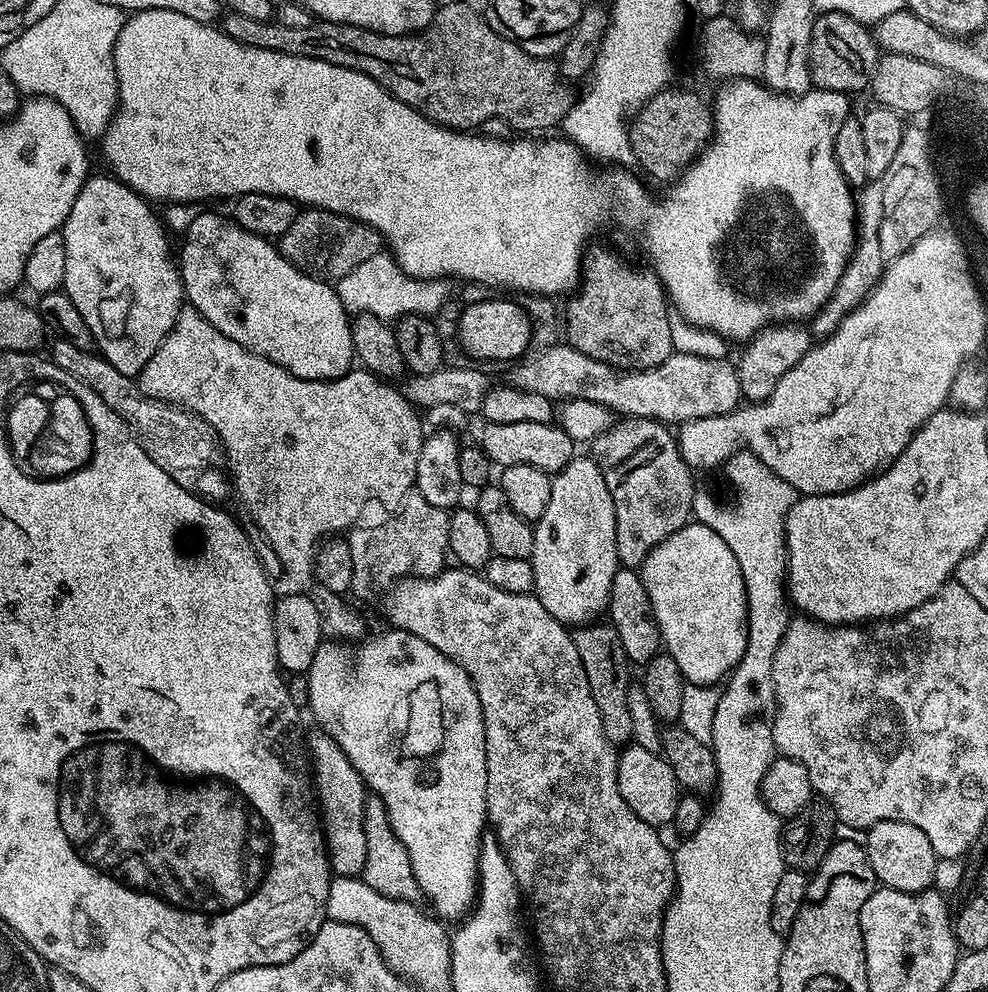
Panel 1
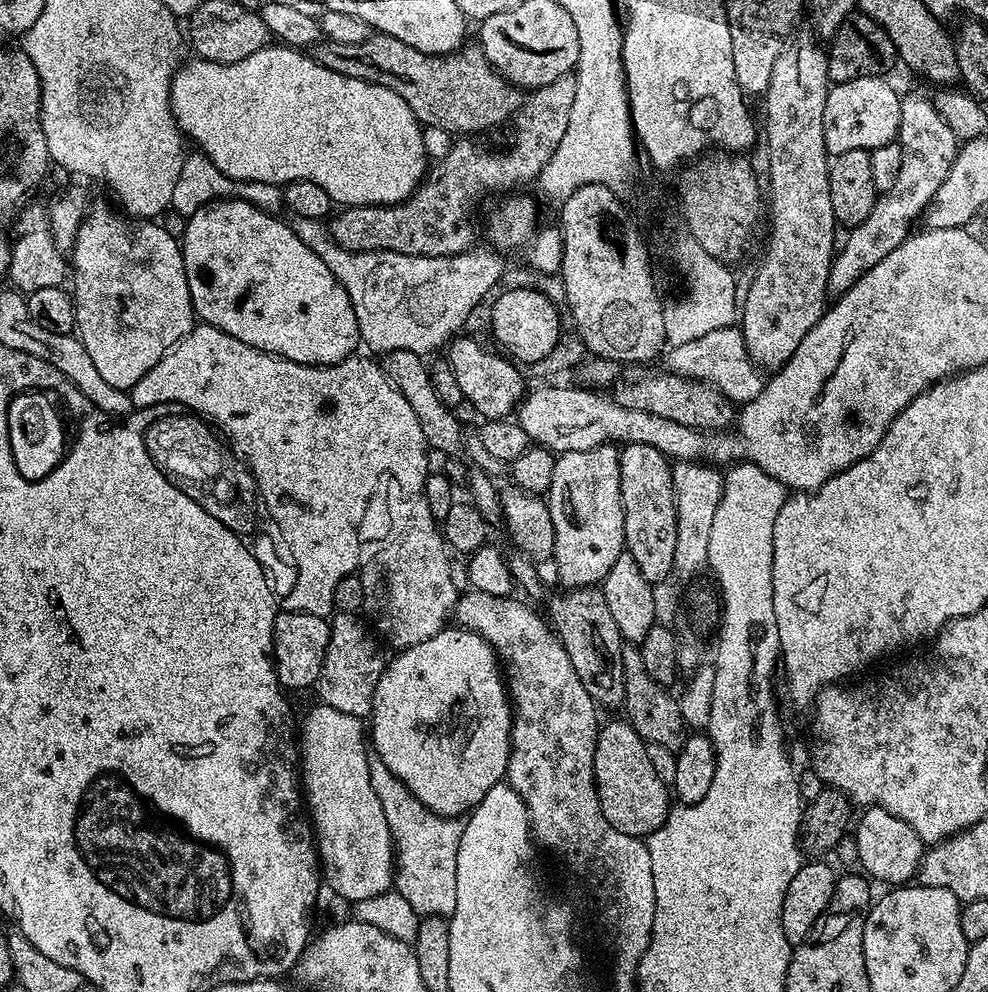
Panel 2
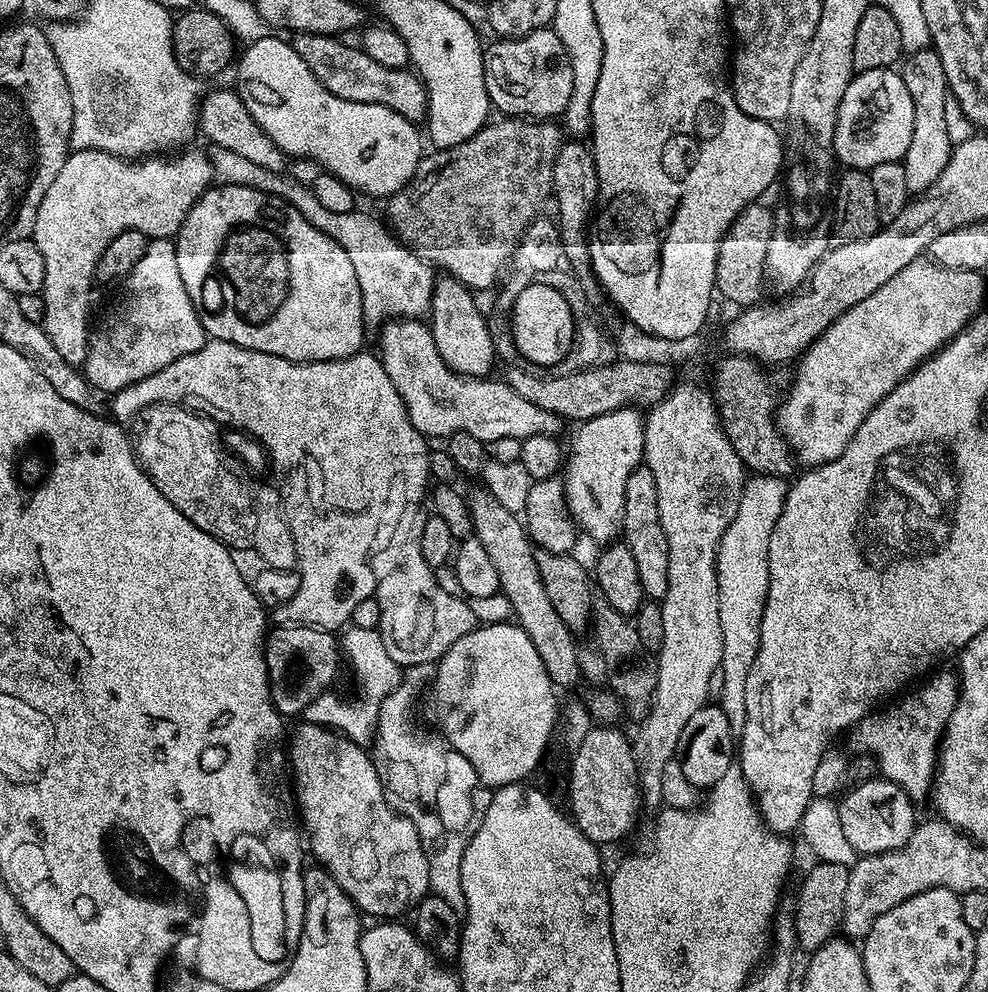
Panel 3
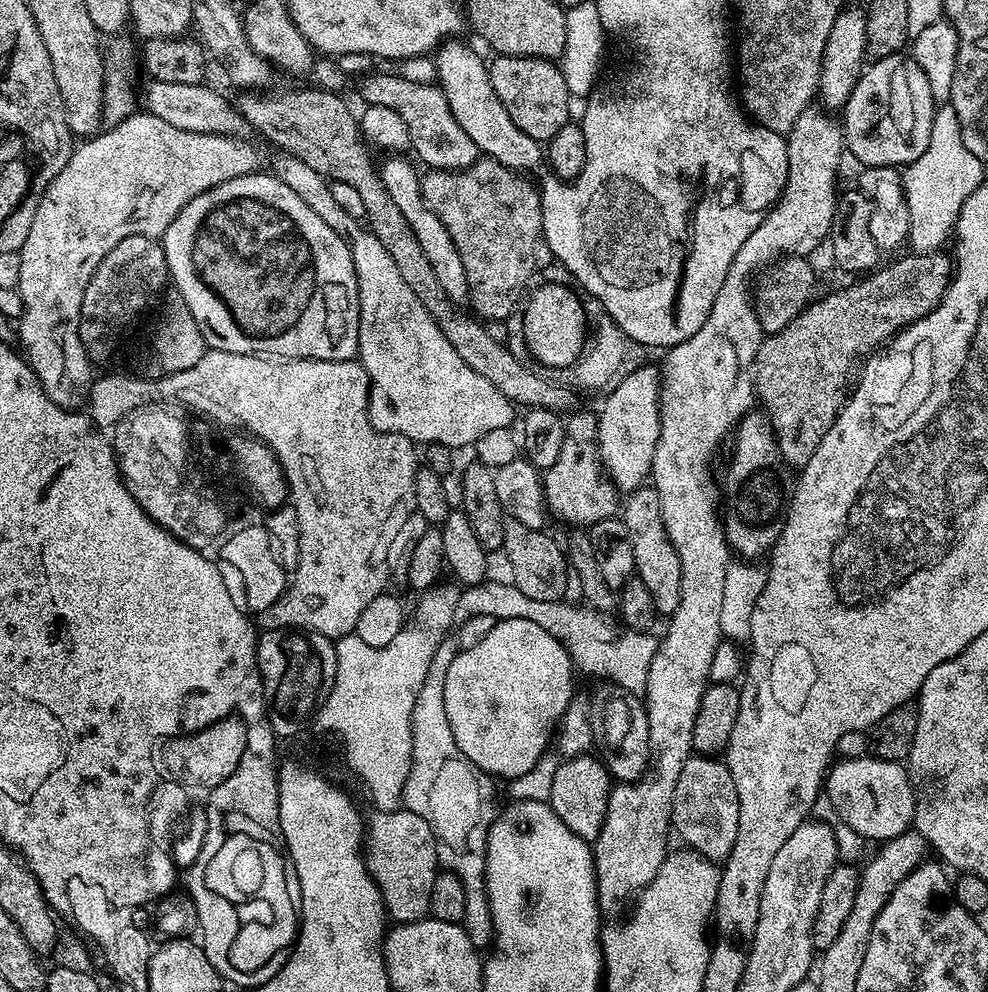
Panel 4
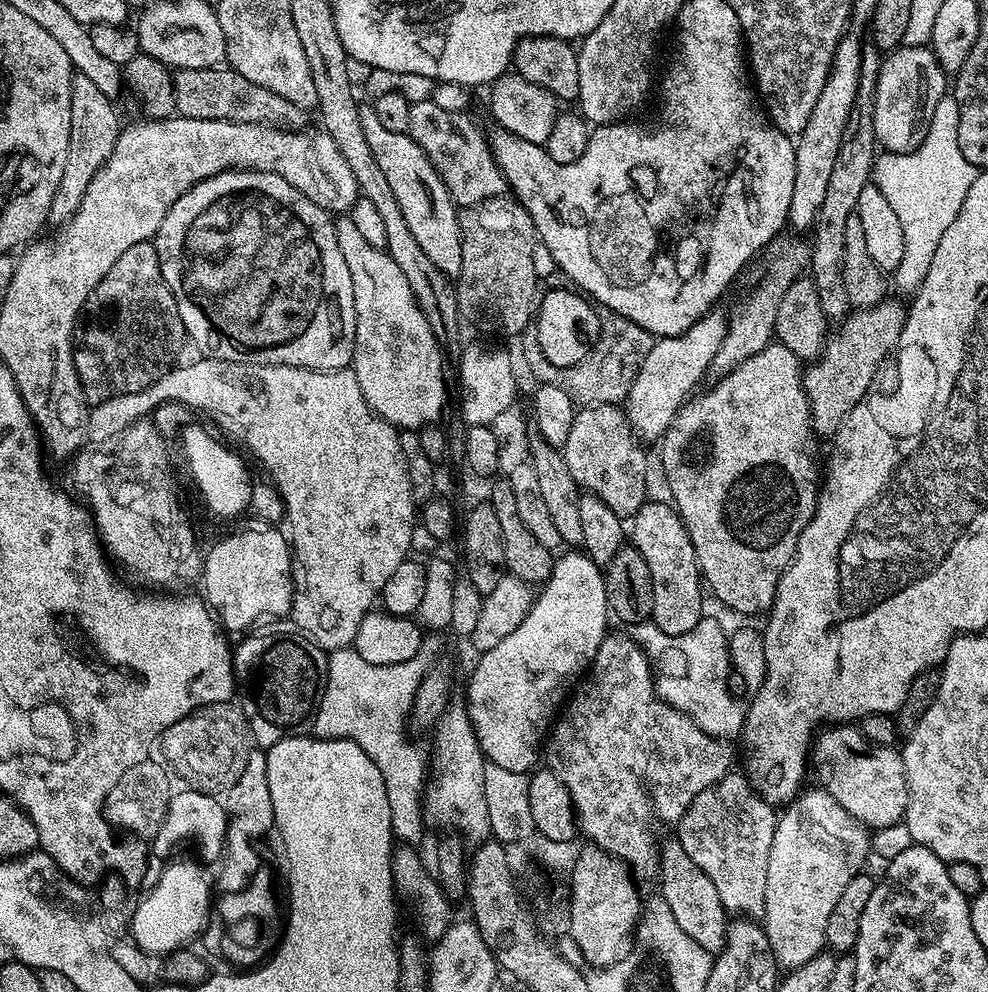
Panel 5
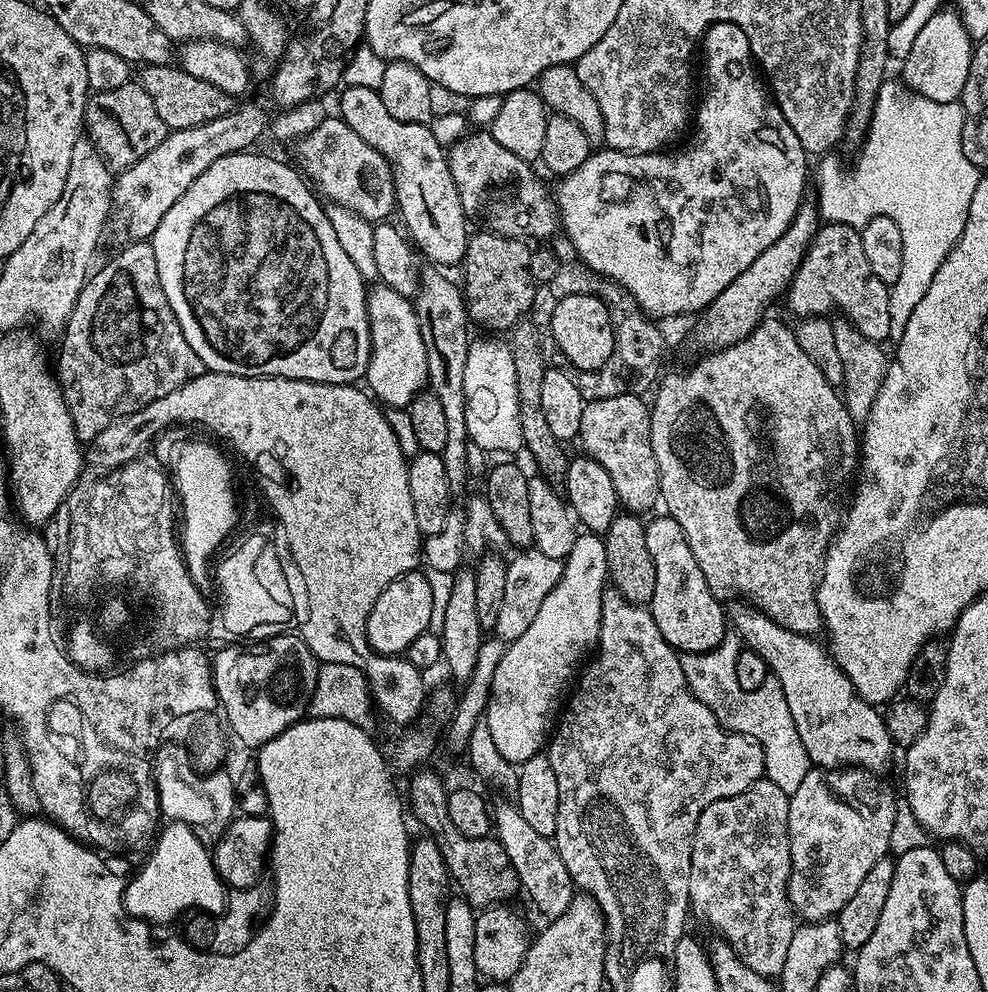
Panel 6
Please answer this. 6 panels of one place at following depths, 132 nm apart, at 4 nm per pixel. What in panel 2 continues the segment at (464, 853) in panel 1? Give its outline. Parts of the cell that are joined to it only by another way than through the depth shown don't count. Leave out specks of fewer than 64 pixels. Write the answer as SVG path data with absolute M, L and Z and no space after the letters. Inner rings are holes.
M445 626L434 638L426 638L426 642L418 642L418 646L399 649L396 656L387 661L384 672L378 678L376 689L373 692L372 712L370 715L370 744L376 753L390 766L390 770L405 786L422 802L422 806L429 808L440 816L463 817L471 813L477 804L486 798L486 790L495 784L501 783L508 774L508 759L512 753L512 705L506 687L506 676L502 671L501 661L496 652L480 637L477 632L459 626Z

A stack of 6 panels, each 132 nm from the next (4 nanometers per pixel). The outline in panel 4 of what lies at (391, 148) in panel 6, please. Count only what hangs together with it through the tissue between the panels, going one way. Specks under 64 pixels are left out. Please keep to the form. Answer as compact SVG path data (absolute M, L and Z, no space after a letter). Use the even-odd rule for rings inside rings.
M392 154L385 159L388 160L385 164L379 165L382 183L386 185L386 190L390 190L390 198L394 198L398 210L406 214L406 222L410 222L410 230L414 230L418 242L422 242L422 250L430 262L430 267L438 277L442 290L446 290L446 298L450 298L457 306L463 305L468 299L468 279L466 266L462 266L462 254L458 254L458 246L454 246L450 238L450 230L442 226L440 216L426 206L420 189L421 173L416 172L417 165L411 159L408 161L403 160L404 158L403 155Z

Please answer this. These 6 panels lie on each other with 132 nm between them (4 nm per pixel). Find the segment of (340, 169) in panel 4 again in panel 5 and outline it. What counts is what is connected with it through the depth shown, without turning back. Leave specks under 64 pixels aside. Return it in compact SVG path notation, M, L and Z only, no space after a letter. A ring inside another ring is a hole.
M231 66L218 68L181 68L173 75L172 93L176 103L175 111L186 118L203 120L229 120L261 124L280 128L283 132L299 132L309 127L309 113L294 106L286 98L266 90L254 82L249 82Z

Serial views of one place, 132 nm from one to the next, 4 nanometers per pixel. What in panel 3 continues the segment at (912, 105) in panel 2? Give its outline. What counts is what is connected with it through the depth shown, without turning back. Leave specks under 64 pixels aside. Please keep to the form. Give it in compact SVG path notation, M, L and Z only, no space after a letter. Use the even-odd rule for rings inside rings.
M931 47L917 48L920 48L917 52L909 51L903 57L898 68L902 82L906 82L906 90L910 90L910 99L914 102L914 134L910 138L910 150L906 150L902 163L909 193L924 194L936 181L938 174L946 170L946 162L952 156L954 145L946 130L946 102L950 99L950 93L946 70L942 70L942 58L938 58Z

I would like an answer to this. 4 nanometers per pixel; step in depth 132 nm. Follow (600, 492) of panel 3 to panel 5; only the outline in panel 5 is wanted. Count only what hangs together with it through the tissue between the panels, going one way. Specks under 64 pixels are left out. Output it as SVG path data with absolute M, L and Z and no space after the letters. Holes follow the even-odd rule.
M719 310L707 312L690 330L677 336L661 336L653 343L650 354L646 354L646 362L638 370L634 382L628 391L628 399L622 407L628 414L628 421L633 433L641 441L659 441L666 430L680 413L680 407L693 395L696 383L711 369L714 354L718 354L718 346L722 346L722 338L726 338L730 320Z

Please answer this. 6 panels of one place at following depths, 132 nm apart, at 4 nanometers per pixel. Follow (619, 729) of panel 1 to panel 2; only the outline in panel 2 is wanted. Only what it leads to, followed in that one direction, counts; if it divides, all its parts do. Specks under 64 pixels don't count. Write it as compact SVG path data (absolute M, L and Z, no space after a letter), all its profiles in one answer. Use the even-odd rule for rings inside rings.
M603 587L560 590L549 602L548 612L552 630L562 642L566 654L570 654L574 674L578 674L582 686L586 686L586 694L590 694L601 709L619 709L626 694L626 682L622 682L622 650L626 641L620 637L614 617L610 615Z

